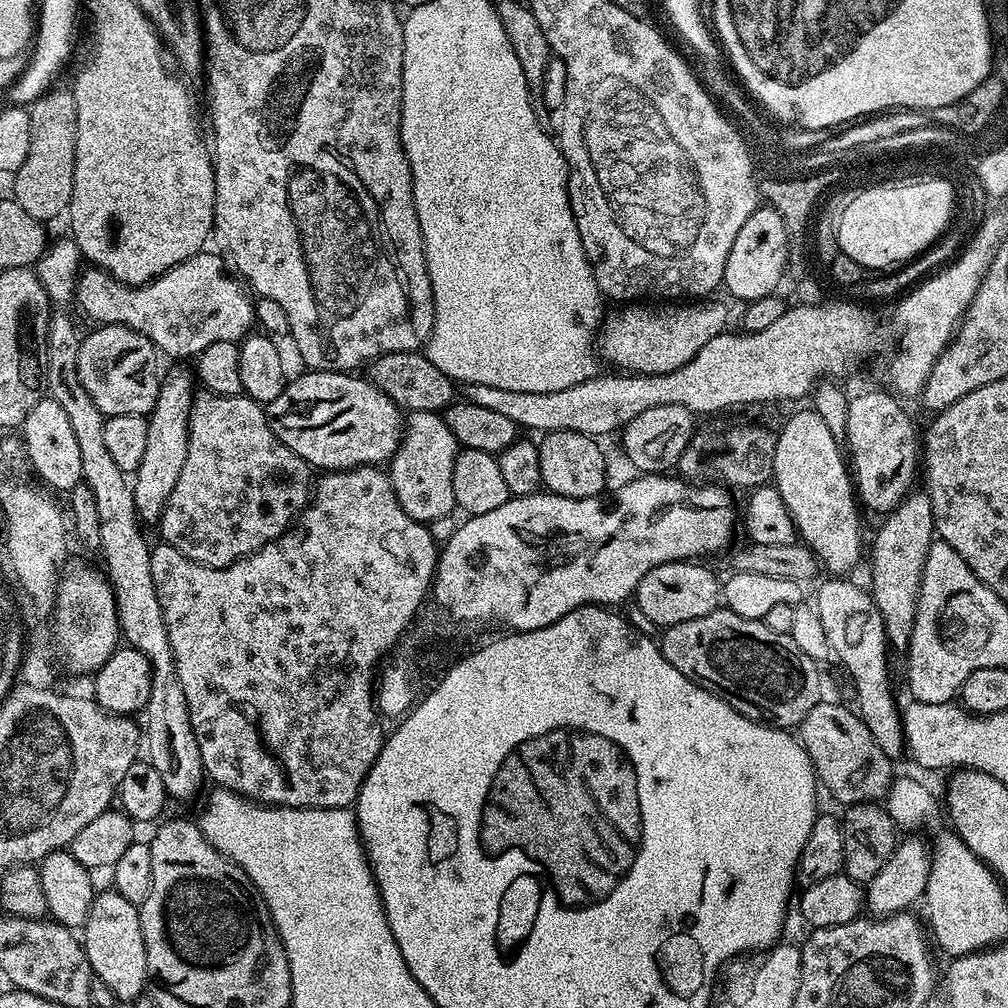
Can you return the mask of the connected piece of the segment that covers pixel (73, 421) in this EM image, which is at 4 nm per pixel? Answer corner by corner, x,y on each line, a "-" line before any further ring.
53,311
48,318
46,334
46,392
51,399
66,410
74,438
78,441
78,451
82,454
83,483
90,486
94,494
94,506
98,506
99,551
104,552
106,575
112,582
116,595
116,613
120,619
120,635
127,647
137,648
150,662
152,681
150,698
142,713
142,740
148,744
146,759
158,770
162,786
166,786
169,797
175,800
192,800
206,784
206,773
202,754
198,750
198,738
194,726
190,726
190,710
186,706
186,694
182,682
178,682
178,670
174,662
174,650
170,650
170,638
166,634
166,622
158,594
154,590
154,578
150,574
150,544
140,533
142,521
136,514
134,494
129,477
110,458
103,438
105,416
86,394
82,378
78,376
78,350
82,332
64,313

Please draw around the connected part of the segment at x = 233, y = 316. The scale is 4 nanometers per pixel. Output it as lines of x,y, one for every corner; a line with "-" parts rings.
208,251
186,258
186,262
149,284
123,284
101,268
85,267
76,279
74,304
97,325
125,324
150,338
157,352
165,357
195,358
214,342
239,342
256,324
253,297
243,292
245,289
226,267
223,256

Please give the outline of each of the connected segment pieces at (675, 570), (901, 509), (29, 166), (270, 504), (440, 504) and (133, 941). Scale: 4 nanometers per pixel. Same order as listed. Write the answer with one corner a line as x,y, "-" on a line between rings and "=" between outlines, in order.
675,560
662,566
654,566
654,570
646,573
642,582
638,582
634,593
634,604
637,604
641,614
650,623
657,624
657,629
660,630
674,626
678,622
690,622
690,618
702,618
706,614
715,612
722,604
722,580
721,577
716,577
704,564
707,563
=
913,490
893,512
883,517
884,525
872,540
872,601
884,619
888,643
893,649
907,649
916,617
916,600
926,566
926,554
936,536
934,510
927,491
=
53,87
41,94
39,98
27,105
30,118
30,151
26,154
26,162
11,177
11,195
35,220
49,222
55,216
63,217
68,210
68,203
74,190
74,158
76,157
76,123
78,122
78,106
74,102
74,94
67,87
=
200,390
195,393
192,402
192,414
190,416
190,422
188,423
186,466
182,466
182,474
178,474
178,482
166,502
164,513
160,515
158,521
158,529
160,528
159,539
163,541
163,543
174,546
182,554
186,554
186,558
190,558
194,562
205,564
211,568
225,568
236,560
241,560
242,557
249,556
252,552
257,552
259,548
266,546
274,538
278,538
283,534
283,532
287,532
297,517
299,517
300,513
308,507
313,491
313,469
309,467
307,461
288,449
286,445
276,437
272,431
272,425
269,421
267,411
265,411
257,400
251,400
249,396
243,394
239,396
223,396
222,394
214,394
207,390
=
414,412
403,425
400,444
393,453
386,471
398,502
410,518
421,522
433,522
448,516
456,508
454,498
454,462
462,445
446,426
443,415
438,412
=
114,890
107,891
101,891
92,901
88,921
82,929
84,953
95,979
106,982
106,986
110,986
110,990
116,995
117,1001
135,1002
149,983
140,910
137,905
126,902
122,894

